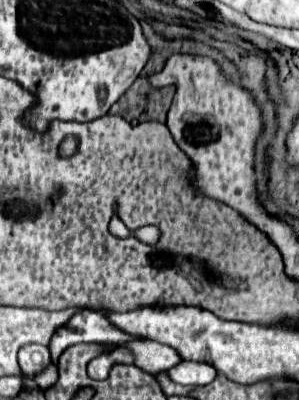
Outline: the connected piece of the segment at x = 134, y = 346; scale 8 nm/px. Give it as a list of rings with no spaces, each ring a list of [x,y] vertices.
[[[148,339],[124,343],[124,345],[104,345],[104,347],[112,347],[112,351],[118,347],[126,347],[134,357],[134,365],[142,371],[148,371],[150,375],[168,371],[172,365],[182,361],[172,347],[166,347],[156,341],[148,341]]]

